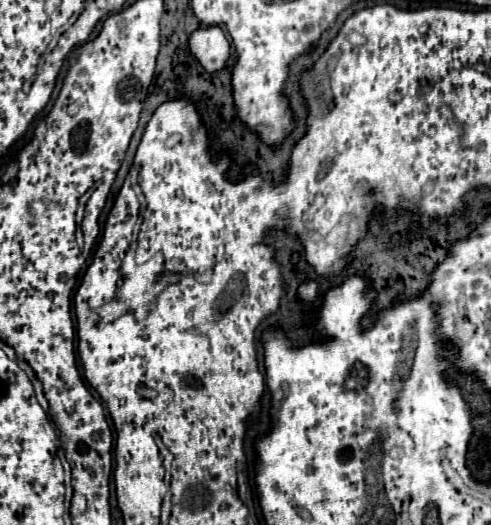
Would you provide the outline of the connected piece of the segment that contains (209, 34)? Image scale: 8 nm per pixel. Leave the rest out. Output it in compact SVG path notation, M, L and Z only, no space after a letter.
M203 27L191 33L189 51L195 59L199 59L201 67L209 73L225 67L225 59L229 57L229 41L221 27Z

